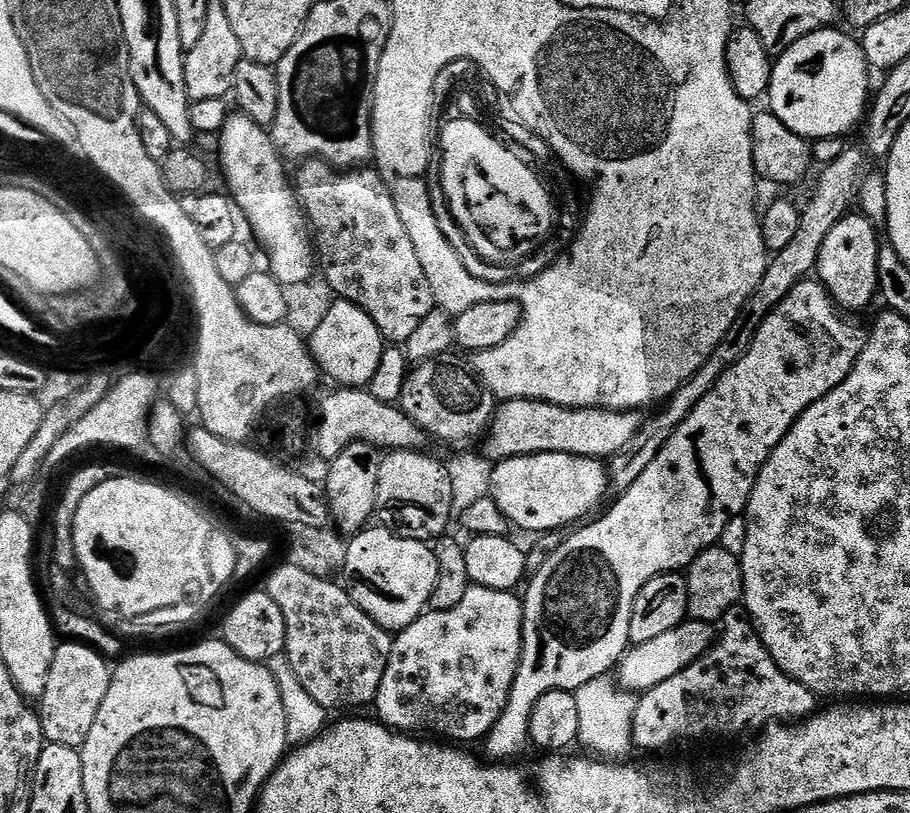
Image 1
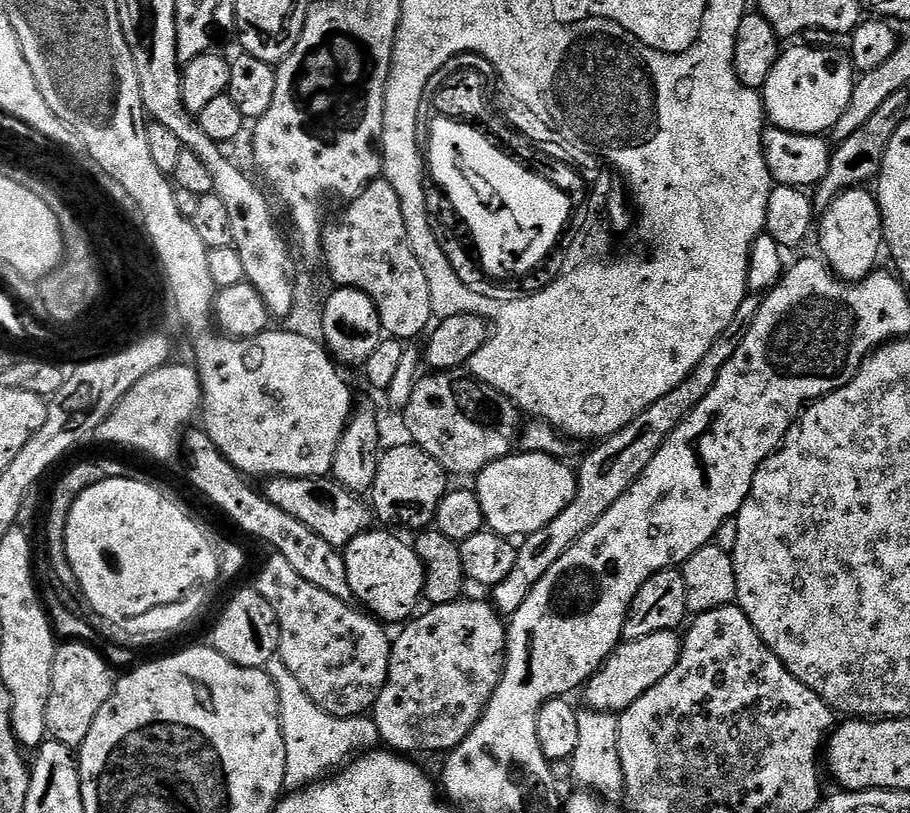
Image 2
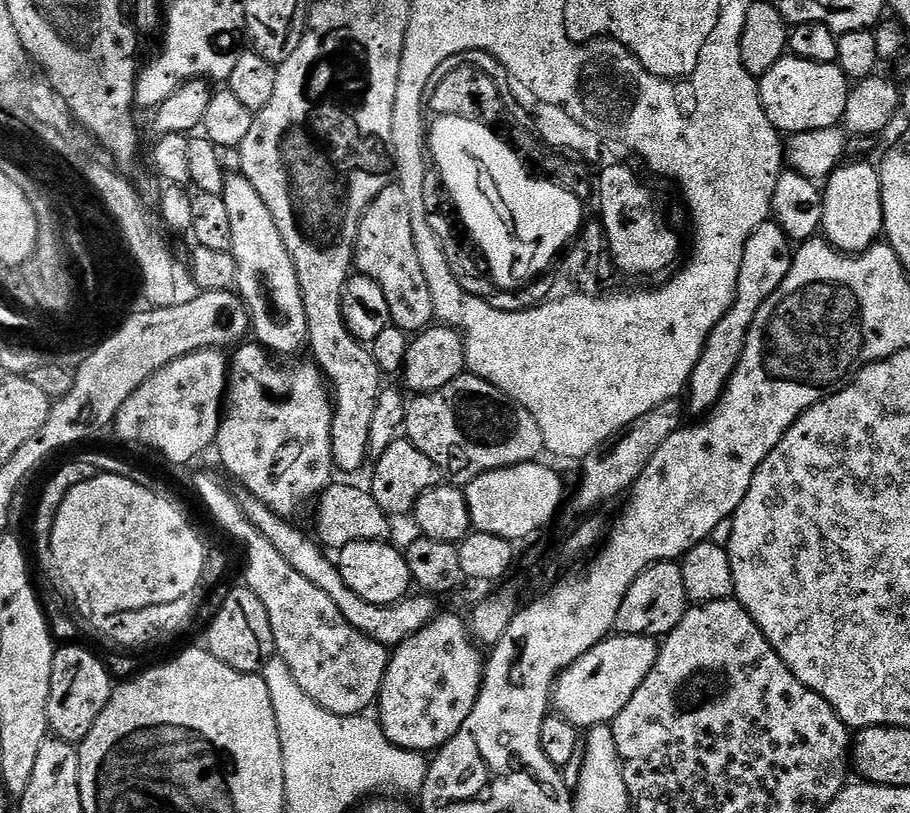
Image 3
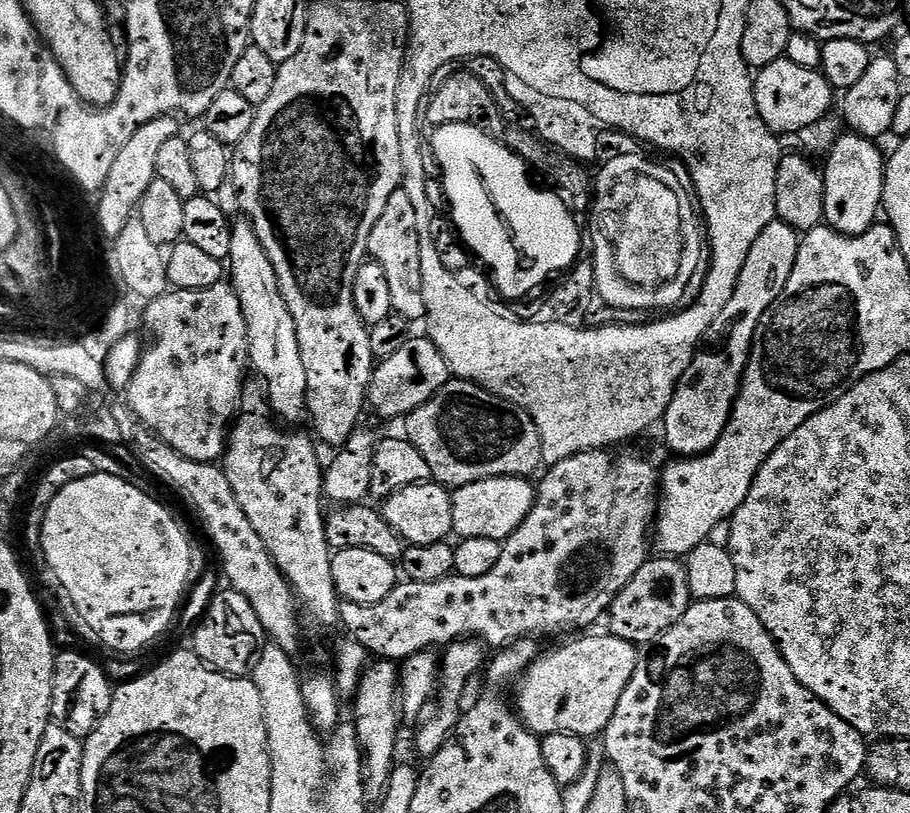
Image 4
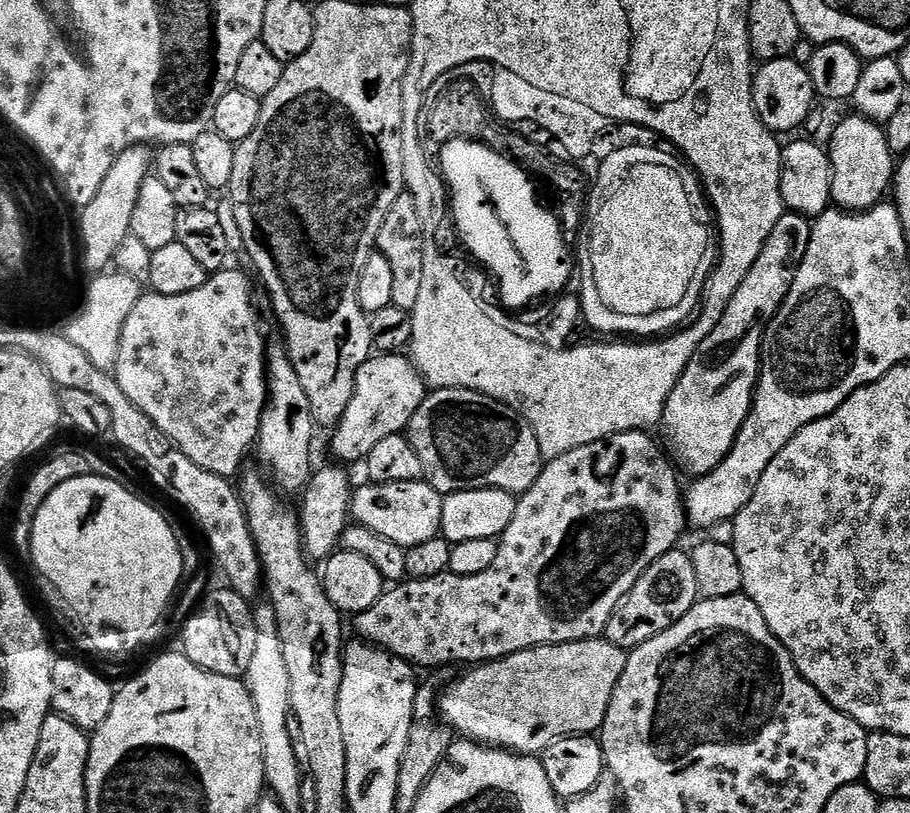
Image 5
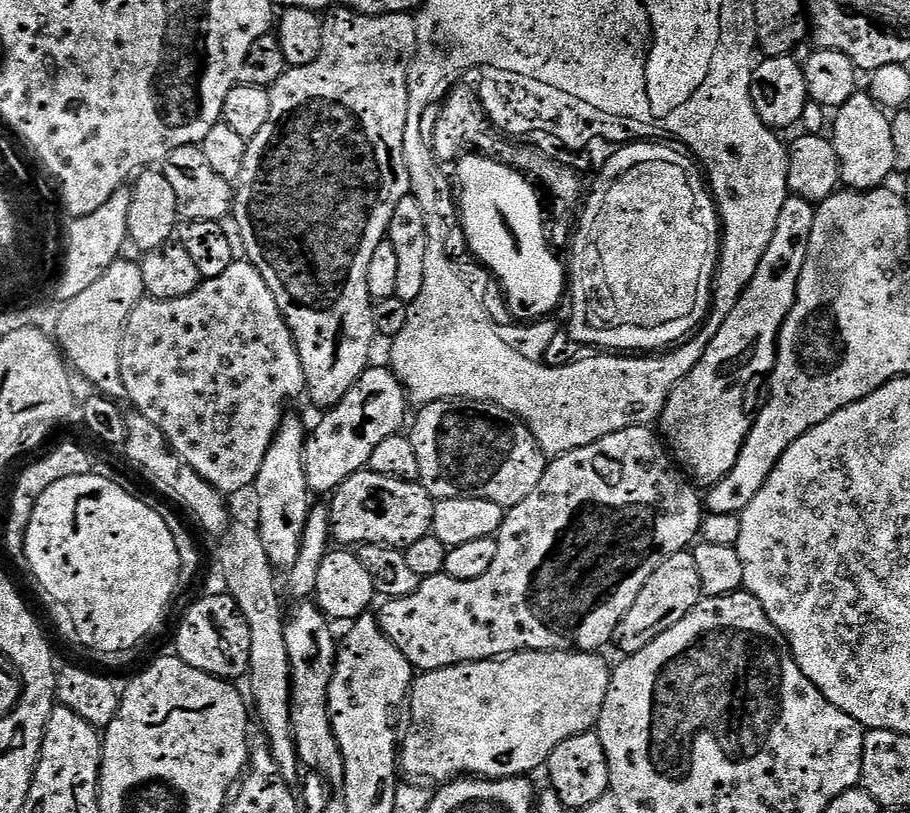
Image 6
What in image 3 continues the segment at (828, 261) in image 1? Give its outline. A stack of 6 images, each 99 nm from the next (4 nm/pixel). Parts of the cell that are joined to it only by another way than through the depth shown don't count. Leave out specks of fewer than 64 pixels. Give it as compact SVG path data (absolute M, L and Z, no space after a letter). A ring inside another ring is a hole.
M875 163L840 166L823 185L823 239L845 254L859 254L881 239L884 231L880 174Z

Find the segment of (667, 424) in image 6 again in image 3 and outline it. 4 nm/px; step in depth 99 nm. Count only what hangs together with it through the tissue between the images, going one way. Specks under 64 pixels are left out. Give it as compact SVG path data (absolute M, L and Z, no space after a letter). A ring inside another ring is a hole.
M769 218L765 220L754 234L746 242L746 250L742 254L742 270L738 270L738 290L730 310L714 326L714 330L708 335L706 346L698 358L698 366L688 379L686 389L686 408L692 412L696 418L703 417L712 411L713 406L720 401L720 395L724 392L724 387L730 382L738 362L742 358L744 343L748 337L750 326L758 314L758 310L782 286L786 274L790 274L794 259L794 244L788 239L782 226L778 226L776 221Z

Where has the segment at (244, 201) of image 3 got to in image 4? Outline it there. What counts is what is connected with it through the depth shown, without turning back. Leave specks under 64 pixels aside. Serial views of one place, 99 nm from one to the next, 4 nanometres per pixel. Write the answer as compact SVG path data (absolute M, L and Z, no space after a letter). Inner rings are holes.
M247 218L237 219L232 225L230 254L226 264L230 269L230 283L242 302L248 326L251 371L261 376L259 379L269 409L285 425L299 425L296 423L305 419L308 410L308 391L306 366L302 366L302 350L298 350L298 330L294 326L294 318L290 318L290 310L286 310L286 302L278 286L278 274L274 274L274 266L270 258L266 258L266 250L262 250L262 242L258 242L258 234Z

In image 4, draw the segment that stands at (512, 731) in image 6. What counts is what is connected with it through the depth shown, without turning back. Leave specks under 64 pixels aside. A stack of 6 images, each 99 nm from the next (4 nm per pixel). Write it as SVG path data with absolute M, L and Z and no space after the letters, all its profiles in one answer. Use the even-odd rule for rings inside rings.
M592 634L581 635L584 636L581 640L572 640L553 652L545 651L528 667L515 685L515 711L520 721L541 738L550 734L574 734L585 738L600 736L610 722L614 710L618 710L618 698L622 698L622 690L626 690L626 686L630 686L630 678L634 678L636 664L641 658L637 645L611 634L588 635Z

